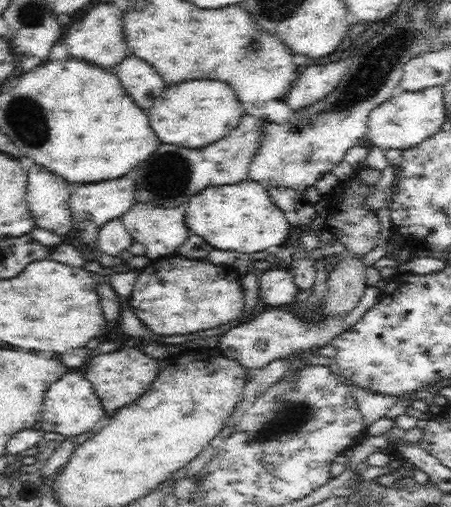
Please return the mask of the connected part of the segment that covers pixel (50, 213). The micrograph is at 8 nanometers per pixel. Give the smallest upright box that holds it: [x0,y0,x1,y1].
[27,163,74,236]

